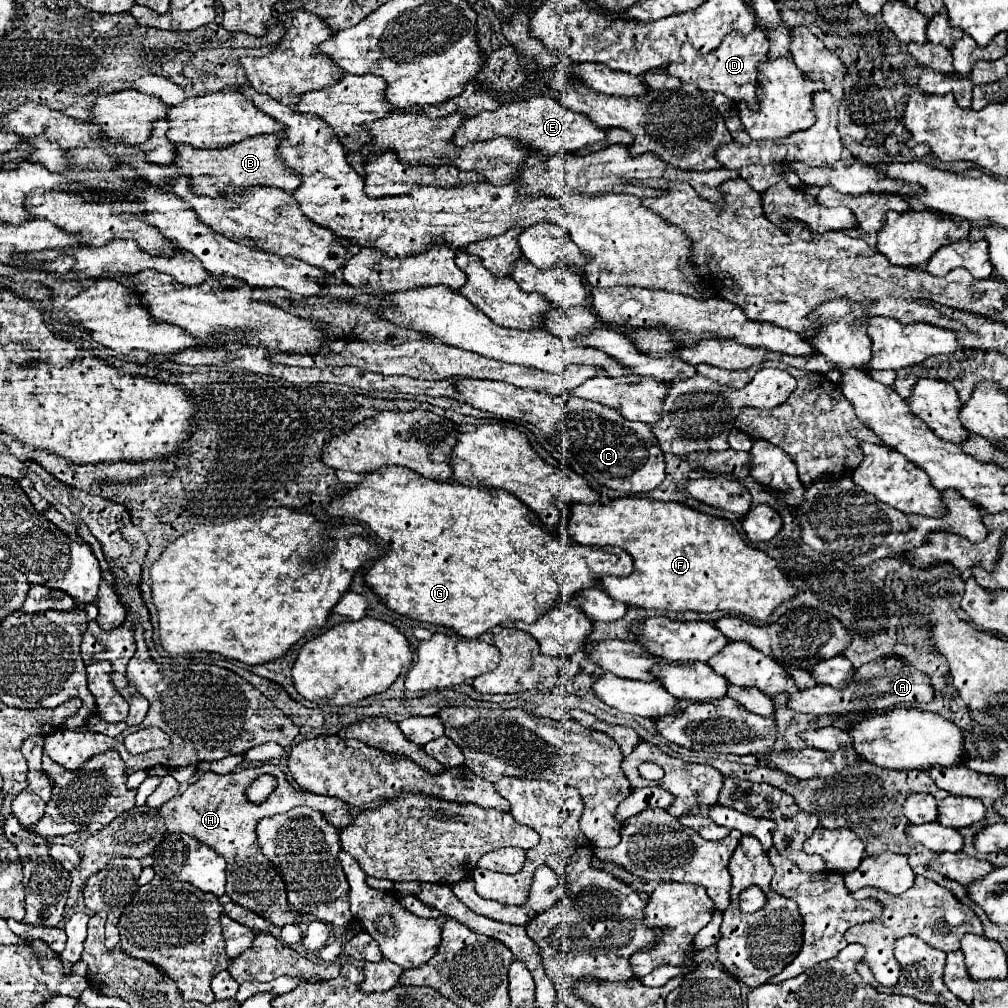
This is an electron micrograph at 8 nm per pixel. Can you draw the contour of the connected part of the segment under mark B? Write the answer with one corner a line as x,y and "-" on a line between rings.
260,134
252,138
244,138
236,144
226,144
220,148
200,150
192,146
176,146
176,172
184,172
186,176
192,174
196,188
204,192
206,196
216,196
216,192
222,192
224,186
232,184
236,188
250,188
250,186
274,186
282,188
286,192
294,192
300,186
300,176
284,166
284,160
280,158
280,134

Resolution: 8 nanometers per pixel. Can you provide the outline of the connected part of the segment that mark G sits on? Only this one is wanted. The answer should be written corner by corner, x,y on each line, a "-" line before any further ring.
388,466
368,474
356,488
328,504
326,512
360,520
390,544
390,552
366,572
368,586
388,608
420,622
448,626
464,638
480,638
490,628
508,622
532,624
564,598
594,588
604,576
630,576
634,572
634,560
624,548
582,546
560,528
548,528
536,516
530,518
528,506
510,492
434,482
404,466

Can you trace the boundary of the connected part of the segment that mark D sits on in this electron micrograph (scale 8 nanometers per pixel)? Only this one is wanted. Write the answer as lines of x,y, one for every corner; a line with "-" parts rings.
754,28
750,34
738,34
738,32
726,34
722,44
708,54
702,54
698,50
688,50
686,60
670,64
666,72
670,76
680,78
686,84
694,84
704,92
722,92
724,96
736,102
744,100
752,104
756,102
756,86
758,86
756,64
764,62
766,56
768,56
768,38
760,28

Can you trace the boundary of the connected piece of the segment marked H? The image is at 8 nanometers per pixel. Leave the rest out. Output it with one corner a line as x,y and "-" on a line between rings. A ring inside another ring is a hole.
264,762
262,766
256,768
246,768
238,772
228,772
228,774
216,774
216,772
204,772
200,780
190,784
184,794
174,796
168,800
164,806
160,806
160,814
166,822
168,832
186,832
200,840
202,844
210,846
216,854
224,856
226,860
226,894
232,898
232,902
258,912
266,920
270,920
276,926
286,926
294,924
300,920
300,914
292,912
286,900
286,888
272,864
262,856
258,842
256,842
256,824
264,816
274,816
292,810
294,806
310,806
318,812
324,812
330,824
336,828
346,826
352,822
350,808
346,802
330,796
318,796
312,792
302,792
290,786
286,780
286,774
280,770
280,766
-
260,774
272,774
278,778
278,788
268,796
268,800
260,806
248,802
244,790
246,786
258,778

